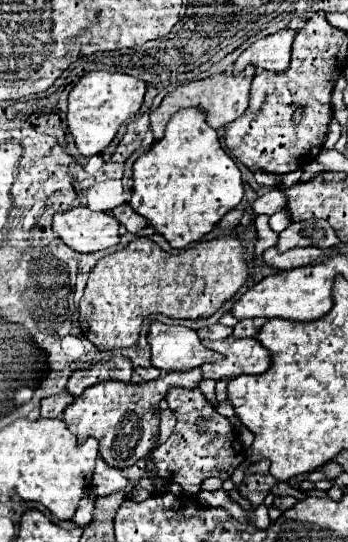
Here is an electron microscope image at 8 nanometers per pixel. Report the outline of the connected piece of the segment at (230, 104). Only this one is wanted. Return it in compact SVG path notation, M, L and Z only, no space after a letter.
M247 66L241 76L215 74L215 76L205 78L205 80L197 80L197 82L189 82L189 84L177 86L173 92L169 92L163 98L161 106L155 108L155 110L151 110L151 114L149 114L151 116L151 130L153 130L155 140L161 140L163 138L163 132L165 132L167 122L181 108L197 108L197 110L205 112L207 124L213 126L215 130L227 126L229 122L233 122L237 116L241 116L247 110L247 104L249 104L249 86L251 86L253 76L255 76L255 68L253 66Z

